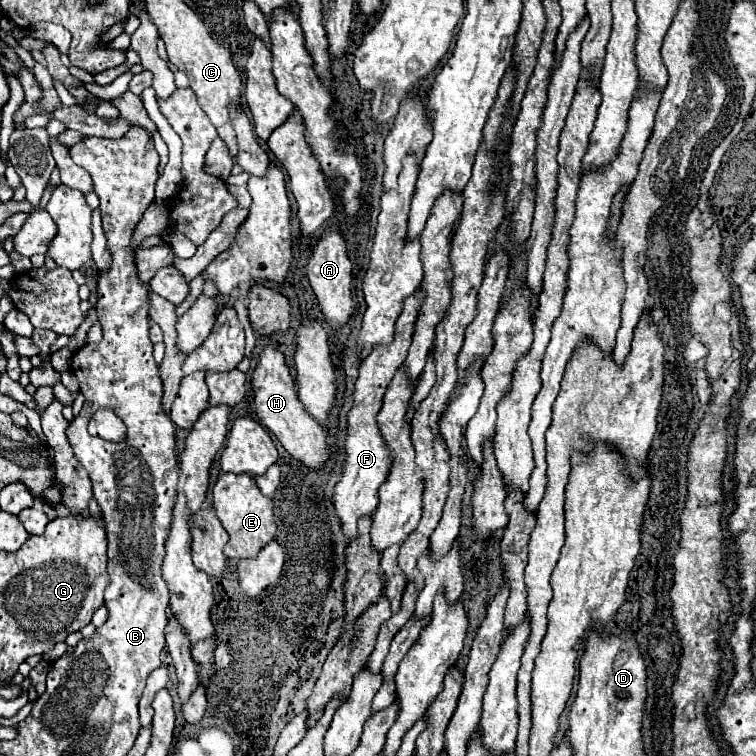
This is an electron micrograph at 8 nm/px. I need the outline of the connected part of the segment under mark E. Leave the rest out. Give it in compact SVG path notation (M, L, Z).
M222 473L212 487L214 497L214 509L218 519L222 521L224 529L230 535L230 541L224 547L224 555L230 559L248 559L256 557L258 549L262 549L266 543L270 543L276 535L276 523L274 523L274 505L272 499L260 493L258 485L254 483L254 477L244 473Z

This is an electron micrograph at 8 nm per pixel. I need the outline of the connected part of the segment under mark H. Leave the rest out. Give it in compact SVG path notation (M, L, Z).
M266 345L258 353L258 365L252 371L252 389L254 389L256 415L262 421L262 425L266 425L266 429L278 437L278 441L292 457L300 459L310 469L320 469L322 463L328 459L326 435L320 423L312 419L310 413L300 403L298 393L294 389L294 381L290 377L290 369L284 361L284 355L276 347Z

